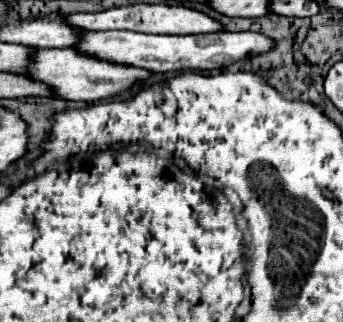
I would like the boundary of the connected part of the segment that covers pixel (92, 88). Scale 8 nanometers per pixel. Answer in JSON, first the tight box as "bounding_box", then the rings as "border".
{"bounding_box":[24,48,150,102],"border":[[[52,48],[52,50],[32,52],[32,64],[26,66],[24,76],[46,84],[54,98],[96,102],[96,100],[104,100],[104,98],[110,98],[110,96],[116,96],[128,90],[134,82],[148,78],[150,72],[142,68],[110,64],[110,62],[104,62],[92,56],[82,56],[74,48]]]}

